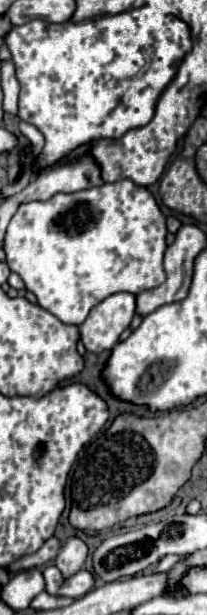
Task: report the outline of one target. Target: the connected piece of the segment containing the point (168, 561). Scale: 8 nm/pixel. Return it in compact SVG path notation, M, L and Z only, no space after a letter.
M188 554L186 555L166 555L158 562L158 568L155 568L152 574L156 574L157 572L168 571L178 561L182 561L186 559L186 557L188 557Z

